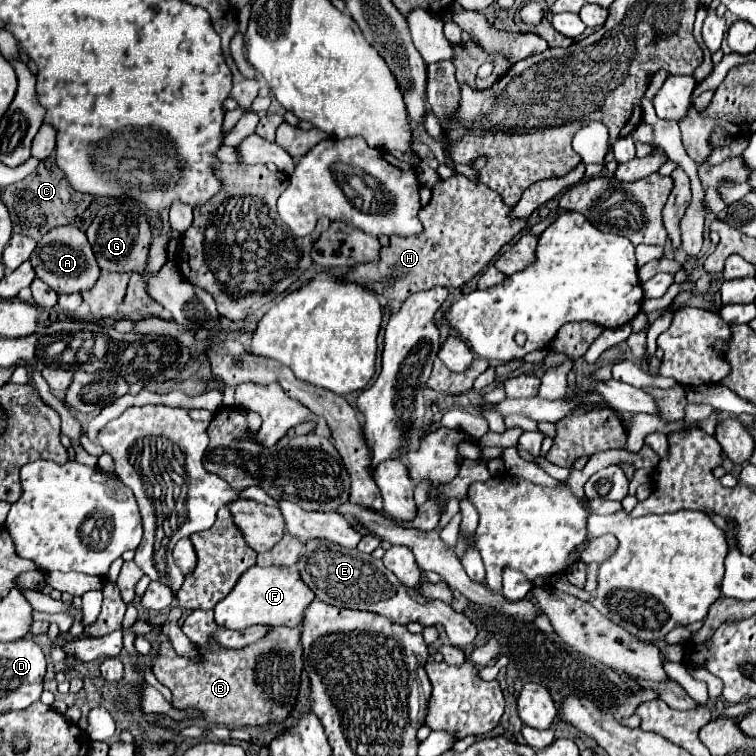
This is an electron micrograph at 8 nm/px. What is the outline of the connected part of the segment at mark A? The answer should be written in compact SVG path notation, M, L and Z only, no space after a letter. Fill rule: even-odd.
M63 225L47 235L37 243L35 253L31 255L31 265L41 281L45 281L57 293L81 293L95 285L101 275L101 269L95 261L93 249L85 237L85 233L73 225Z

